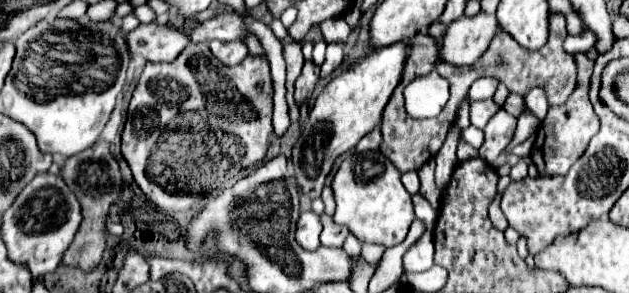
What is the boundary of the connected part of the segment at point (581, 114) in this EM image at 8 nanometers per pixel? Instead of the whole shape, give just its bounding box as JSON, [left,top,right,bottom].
[533,53,599,175]

